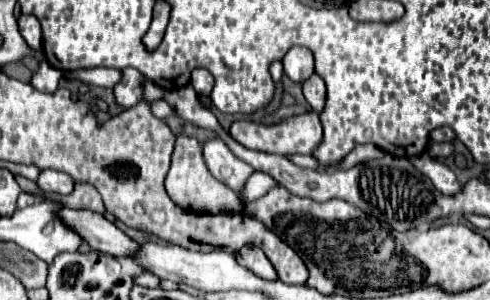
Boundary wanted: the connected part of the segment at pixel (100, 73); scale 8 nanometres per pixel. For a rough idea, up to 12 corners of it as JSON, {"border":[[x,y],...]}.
{"border":[[79,69],[71,73],[86,84],[113,88],[119,69]]}

